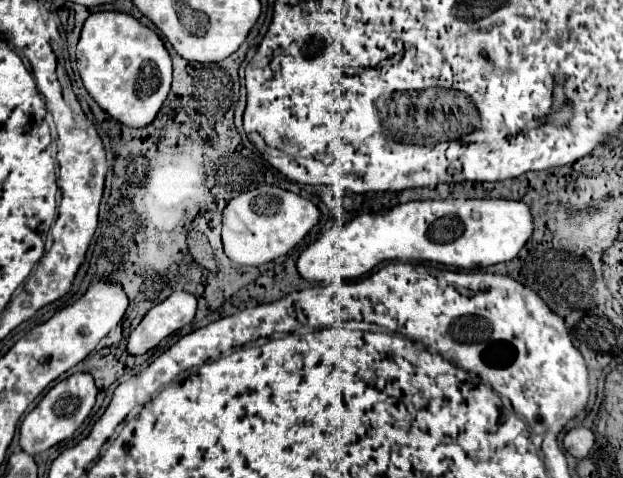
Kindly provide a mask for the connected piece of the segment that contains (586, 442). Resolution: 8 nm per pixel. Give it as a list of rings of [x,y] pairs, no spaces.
[[[576,426],[576,428],[568,430],[562,442],[564,442],[564,448],[576,458],[584,458],[596,446],[594,434],[584,426]]]

